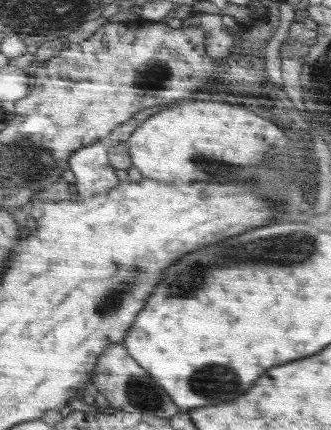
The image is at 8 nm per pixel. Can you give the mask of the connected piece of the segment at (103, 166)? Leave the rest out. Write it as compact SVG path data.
M98 140L91 143L90 146L82 147L81 150L74 151L69 159L71 173L75 175L75 187L77 188L77 196L87 199L95 194L107 193L119 185L119 177L115 175L115 166L111 167L107 161L107 153L105 153L105 145L103 141Z

